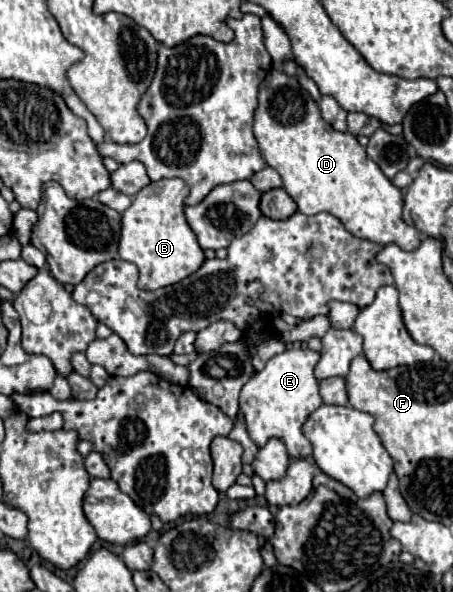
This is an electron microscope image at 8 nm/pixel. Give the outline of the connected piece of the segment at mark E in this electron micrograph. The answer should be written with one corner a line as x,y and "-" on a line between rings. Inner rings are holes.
303,346
289,348
273,356
267,366
261,372
255,372
243,386
239,412
245,416
249,436
257,446
265,446
269,438
279,438
285,442
291,458
307,458
313,454
313,446
303,434
303,424
323,404
319,396
319,380
313,374
319,356
319,352

